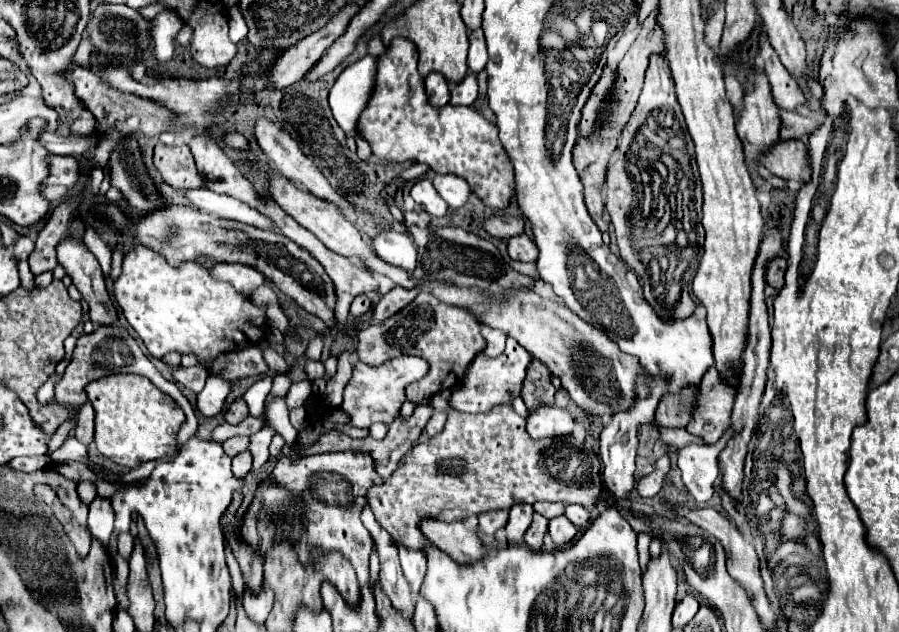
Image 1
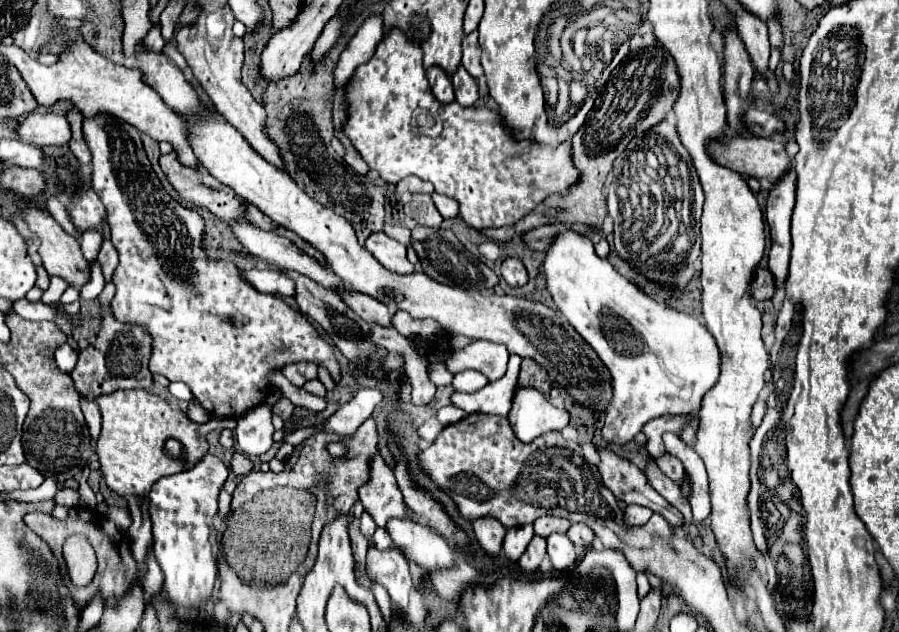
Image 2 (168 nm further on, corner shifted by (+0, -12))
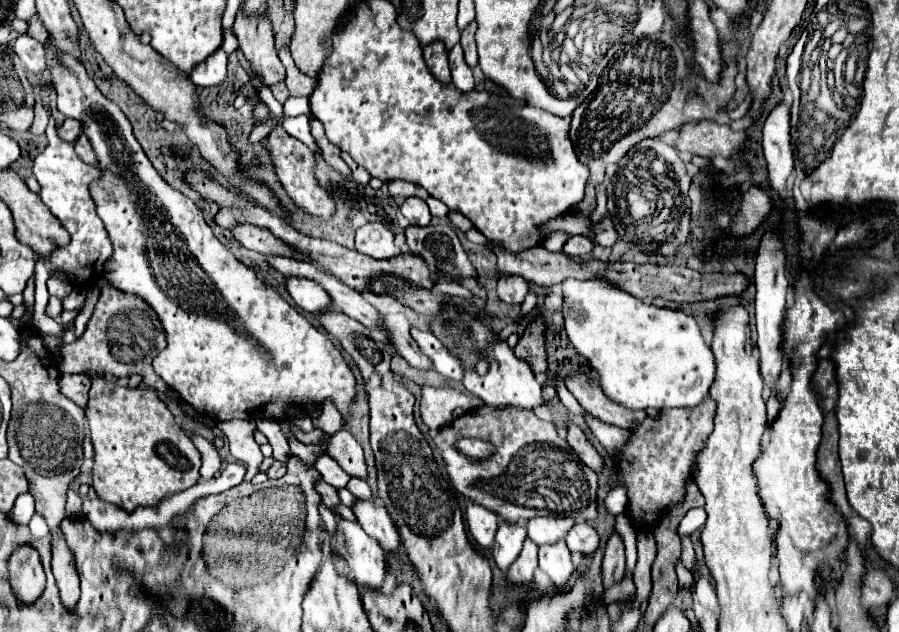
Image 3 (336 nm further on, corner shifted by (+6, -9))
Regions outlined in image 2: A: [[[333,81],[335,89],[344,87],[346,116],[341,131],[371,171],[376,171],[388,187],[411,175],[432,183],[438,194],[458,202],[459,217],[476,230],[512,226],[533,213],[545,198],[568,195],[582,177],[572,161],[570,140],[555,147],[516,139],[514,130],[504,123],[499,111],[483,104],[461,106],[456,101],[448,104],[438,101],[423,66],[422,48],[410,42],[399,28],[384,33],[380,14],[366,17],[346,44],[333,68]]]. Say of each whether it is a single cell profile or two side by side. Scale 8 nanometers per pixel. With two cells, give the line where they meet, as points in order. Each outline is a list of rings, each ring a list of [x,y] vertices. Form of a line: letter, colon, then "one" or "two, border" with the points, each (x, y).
A: two, border (385, 33), (375, 46), (373, 54), (349, 76), (344, 87)

